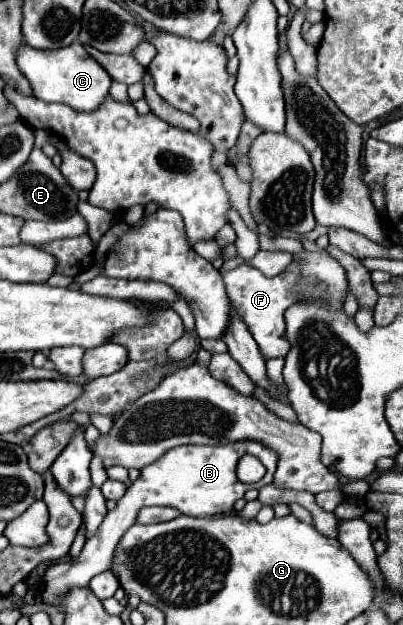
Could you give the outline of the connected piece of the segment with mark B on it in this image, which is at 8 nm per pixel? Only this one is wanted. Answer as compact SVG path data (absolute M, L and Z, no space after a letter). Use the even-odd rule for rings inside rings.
M240 440L230 444L218 444L218 446L204 446L204 444L186 444L170 448L164 456L160 456L156 462L144 466L140 470L138 480L132 482L132 486L126 490L126 494L116 502L116 508L110 510L102 524L98 526L98 532L88 536L82 552L70 562L70 564L54 564L46 570L44 584L42 584L42 600L44 604L52 604L60 608L60 596L68 592L70 588L86 588L88 582L110 568L112 554L122 538L122 532L134 524L134 518L140 508L144 506L170 506L180 510L180 514L186 516L218 516L228 514L234 510L234 502L244 498L246 490L250 488L262 488L272 482L274 472L278 466L278 452L270 450L270 446L256 442L256 440ZM244 454L256 456L266 466L266 476L256 484L244 484L236 478L236 466L238 460Z

